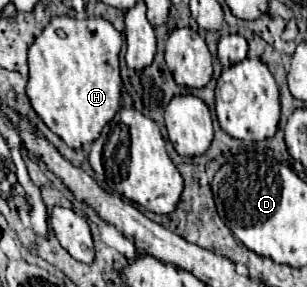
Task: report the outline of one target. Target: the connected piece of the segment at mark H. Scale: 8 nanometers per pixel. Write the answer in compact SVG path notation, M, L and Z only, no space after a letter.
M68 16L54 18L52 24L34 40L34 46L30 46L28 52L30 78L28 78L26 94L36 114L44 120L44 124L74 150L82 148L84 144L92 144L100 136L102 128L120 110L120 96L122 96L122 80L120 80L120 66L118 66L120 48L122 48L120 32L104 18L76 20Z

